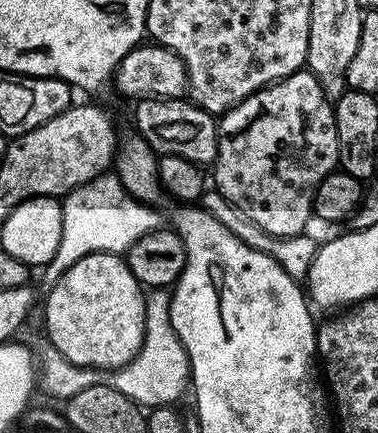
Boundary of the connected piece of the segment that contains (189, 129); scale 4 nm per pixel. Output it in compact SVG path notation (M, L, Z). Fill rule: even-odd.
M144 98L134 110L137 137L147 142L154 153L161 156L184 156L196 165L206 168L218 159L218 124L215 115L204 112L199 106L180 98Z

